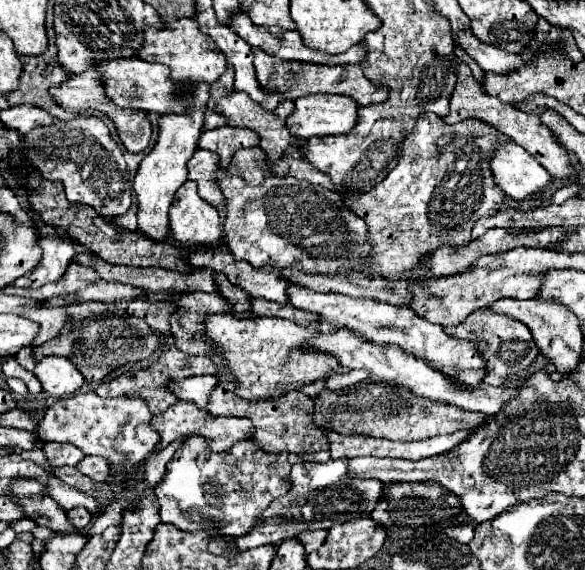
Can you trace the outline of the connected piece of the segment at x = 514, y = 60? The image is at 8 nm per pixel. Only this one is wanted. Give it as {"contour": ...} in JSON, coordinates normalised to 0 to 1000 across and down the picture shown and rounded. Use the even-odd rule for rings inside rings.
{"contour":[[[803,53],[779,56],[776,60],[776,74],[803,102],[810,102],[821,112],[824,123],[844,126],[844,130],[868,130],[868,126],[889,119],[889,112],[896,112],[899,105],[906,105],[906,95],[909,95],[906,88],[899,88],[896,95],[872,95],[872,91],[855,88],[848,81],[827,77]]]}

